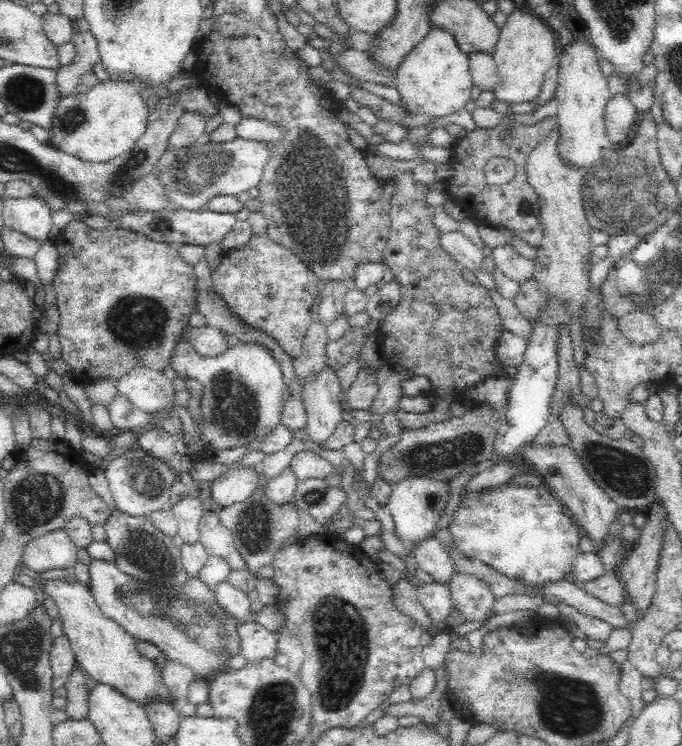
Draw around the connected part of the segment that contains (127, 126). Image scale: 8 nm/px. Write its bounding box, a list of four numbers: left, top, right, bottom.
[47,78,148,163]

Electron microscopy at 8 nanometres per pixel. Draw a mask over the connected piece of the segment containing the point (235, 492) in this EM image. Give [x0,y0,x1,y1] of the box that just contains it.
[208,467,260,507]

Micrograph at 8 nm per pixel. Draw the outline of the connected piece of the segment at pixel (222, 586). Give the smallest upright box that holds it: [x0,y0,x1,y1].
[213,582,252,623]

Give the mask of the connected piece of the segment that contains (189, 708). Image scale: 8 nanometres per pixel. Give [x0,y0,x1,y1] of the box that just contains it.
[161,661,196,717]

